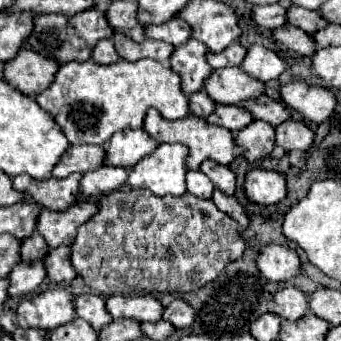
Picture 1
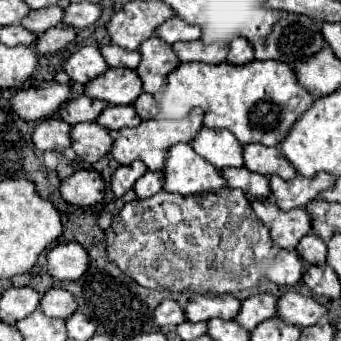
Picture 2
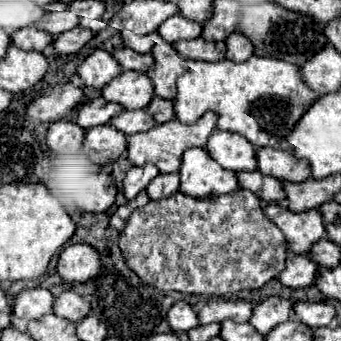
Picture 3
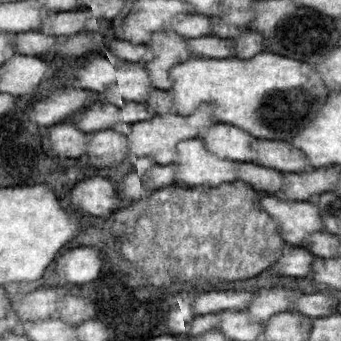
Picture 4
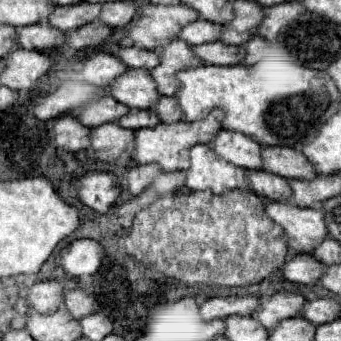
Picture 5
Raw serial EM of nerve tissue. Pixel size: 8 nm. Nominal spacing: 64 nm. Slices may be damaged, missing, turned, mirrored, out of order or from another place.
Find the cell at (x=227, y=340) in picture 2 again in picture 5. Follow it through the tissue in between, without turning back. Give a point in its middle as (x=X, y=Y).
(x=245, y=331)

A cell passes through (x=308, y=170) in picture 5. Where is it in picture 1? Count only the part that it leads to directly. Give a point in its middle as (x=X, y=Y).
(x=82, y=159)

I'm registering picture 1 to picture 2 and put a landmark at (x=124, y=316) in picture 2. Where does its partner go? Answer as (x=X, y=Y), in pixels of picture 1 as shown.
(x=216, y=316)

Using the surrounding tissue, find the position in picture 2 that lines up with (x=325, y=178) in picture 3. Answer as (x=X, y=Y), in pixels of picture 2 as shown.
(x=319, y=175)

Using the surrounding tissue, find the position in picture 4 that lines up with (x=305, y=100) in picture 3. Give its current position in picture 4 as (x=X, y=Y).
(x=309, y=97)

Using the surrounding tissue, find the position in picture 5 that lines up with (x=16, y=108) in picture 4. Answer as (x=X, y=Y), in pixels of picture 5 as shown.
(x=14, y=102)

